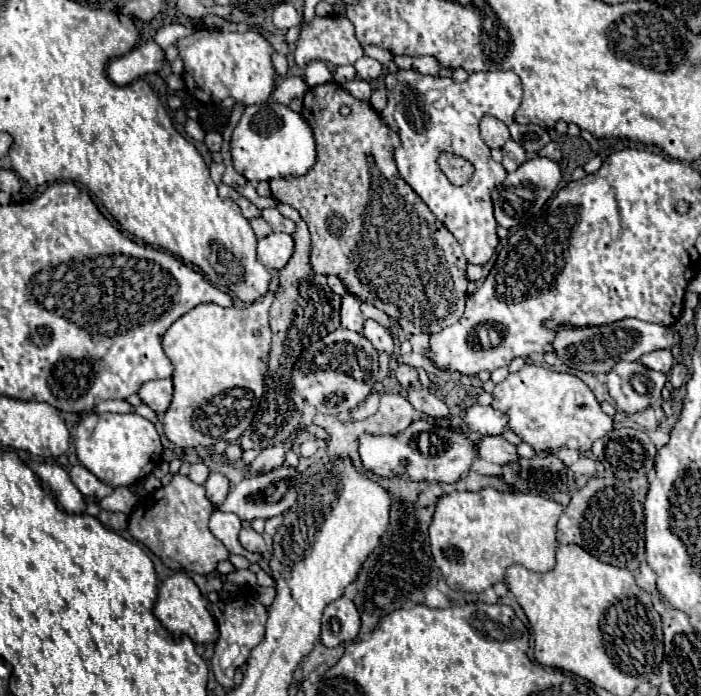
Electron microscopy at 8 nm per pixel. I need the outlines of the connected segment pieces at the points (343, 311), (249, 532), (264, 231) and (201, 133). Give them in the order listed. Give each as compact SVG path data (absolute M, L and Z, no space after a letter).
M352 294L342 296L342 308L340 308L340 318L342 318L342 328L362 332L364 326L364 316L360 310L360 302Z
M242 528L238 540L240 540L240 544L242 544L248 552L264 552L264 550L266 550L264 536L258 534L258 532L252 530L252 528Z
M250 218L250 224L252 224L252 228L254 228L258 238L264 238L264 236L268 236L272 232L270 224L264 218Z
M190 118L187 119L184 129L188 136L196 141L203 141L205 138L205 131L202 129L200 124Z

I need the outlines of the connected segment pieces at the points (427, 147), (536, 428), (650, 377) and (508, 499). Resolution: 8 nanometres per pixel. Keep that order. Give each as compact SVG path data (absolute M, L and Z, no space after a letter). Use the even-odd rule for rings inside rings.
M398 70L388 74L384 82L388 90L388 106L380 112L380 116L396 134L400 134L400 146L394 150L394 160L400 176L426 202L426 206L448 228L448 232L454 234L464 250L466 260L470 264L484 266L500 244L490 192L506 178L506 170L500 162L492 160L490 148L478 134L478 122L484 114L506 120L506 112L502 112L506 108L510 110L510 120L514 120L512 114L518 110L522 100L520 78L510 70L474 72L466 82L456 84L450 78L422 76L412 70ZM442 152L452 152L454 156L466 158L474 166L474 174L468 184L454 186L444 176L438 166Z
M526 364L518 372L508 374L506 380L498 382L492 396L492 408L508 414L510 430L536 450L558 450L566 446L586 452L598 438L612 430L612 418L602 412L590 388L572 374Z
M620 362L606 374L606 386L618 408L626 414L636 414L654 402L660 402L660 392L666 384L662 372L652 372L640 362Z
M482 488L478 492L450 492L444 494L432 516L428 528L430 546L436 566L440 568L446 584L464 592L484 592L494 582L504 580L504 570L510 564L522 564L534 572L548 572L554 568L556 554L556 522L564 506L542 498L534 492L502 492L496 488Z

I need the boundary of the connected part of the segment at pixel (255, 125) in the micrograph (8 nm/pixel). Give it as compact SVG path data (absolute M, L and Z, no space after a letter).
M278 102L248 106L230 138L230 154L236 172L250 182L306 174L316 162L316 144L306 120Z

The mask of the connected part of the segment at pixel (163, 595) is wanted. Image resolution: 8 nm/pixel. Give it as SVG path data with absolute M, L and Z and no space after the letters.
M174 572L172 576L168 576L160 584L158 598L156 598L156 604L154 604L154 616L164 624L164 628L170 634L174 634L174 638L178 638L180 634L186 634L194 642L200 642L200 644L214 642L218 638L218 628L216 628L216 622L206 608L206 600L200 594L194 580L186 572Z

